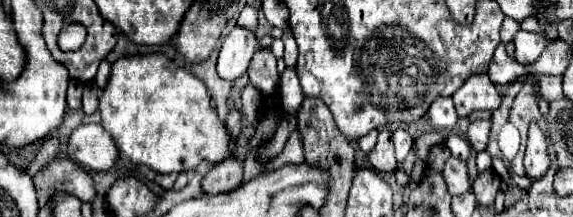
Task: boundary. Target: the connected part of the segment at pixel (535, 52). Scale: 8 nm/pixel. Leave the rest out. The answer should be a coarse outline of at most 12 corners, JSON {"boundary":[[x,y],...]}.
{"boundary":[[519,31],[513,39],[515,59],[537,61],[553,39]]}

